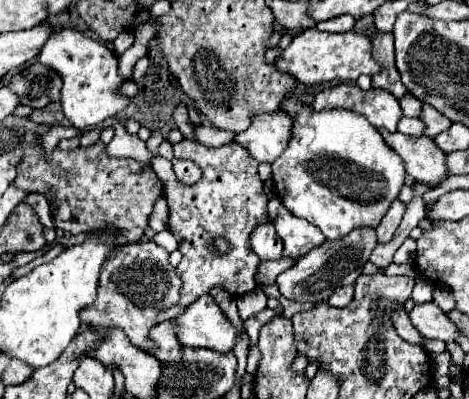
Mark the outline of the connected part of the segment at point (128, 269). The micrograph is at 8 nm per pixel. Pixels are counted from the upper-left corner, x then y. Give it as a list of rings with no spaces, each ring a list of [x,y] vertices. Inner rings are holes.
[[[138,241],[120,245],[110,259],[102,265],[102,275],[98,277],[98,295],[94,305],[80,311],[80,321],[106,333],[114,327],[122,329],[130,343],[148,351],[156,349],[156,345],[148,339],[150,329],[156,325],[156,315],[164,307],[172,307],[178,301],[180,293],[180,277],[176,269],[168,263],[168,251],[154,241]],[[142,301],[158,301],[158,303],[142,303]]]

